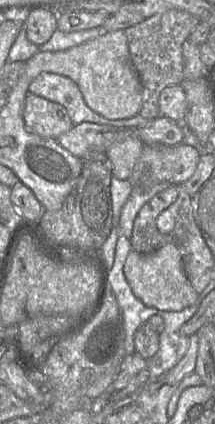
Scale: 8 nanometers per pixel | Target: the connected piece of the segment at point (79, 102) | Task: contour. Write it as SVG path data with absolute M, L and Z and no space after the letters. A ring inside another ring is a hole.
M41 73L30 83L28 91L61 104L67 110L73 126L88 122L117 128L138 129L153 121L139 115L121 120L106 119L87 106L75 82L66 76L55 73Z

